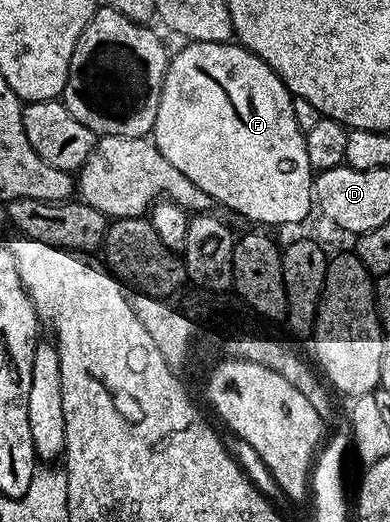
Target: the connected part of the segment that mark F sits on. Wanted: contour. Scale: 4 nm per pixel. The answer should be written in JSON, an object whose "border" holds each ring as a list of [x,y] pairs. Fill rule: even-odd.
{"border":[[[195,40],[183,43],[181,46],[183,48],[175,56],[173,53],[169,57],[166,73],[164,74],[164,86],[160,90],[160,106],[156,110],[156,122],[154,123],[152,139],[155,146],[160,150],[160,154],[164,154],[164,158],[168,158],[168,162],[172,162],[172,166],[176,166],[176,170],[180,170],[180,174],[184,174],[184,178],[196,182],[196,186],[200,186],[200,190],[204,190],[204,194],[208,194],[211,201],[218,203],[219,200],[224,207],[231,208],[234,212],[239,212],[246,219],[256,220],[260,223],[257,225],[300,223],[309,214],[310,208],[312,212],[315,173],[308,162],[306,133],[302,132],[297,125],[296,117],[293,113],[294,97],[286,89],[285,82],[256,53],[250,52],[237,42],[221,44],[220,42],[200,42]]]}

